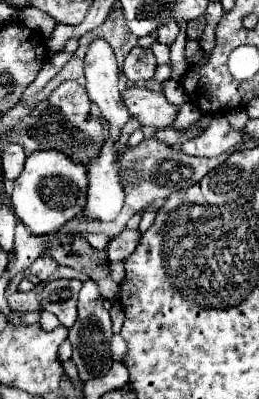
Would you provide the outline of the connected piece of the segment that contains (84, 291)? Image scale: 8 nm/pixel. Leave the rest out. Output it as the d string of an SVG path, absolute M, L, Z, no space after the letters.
M85 281L79 293L79 317L75 321L75 325L69 329L69 341L73 345L73 363L79 369L79 381L85 383L91 377L99 377L105 375L113 363L111 359L111 347L109 341L113 337L111 331L111 317L109 311L103 307L103 297L95 285L95 281Z

